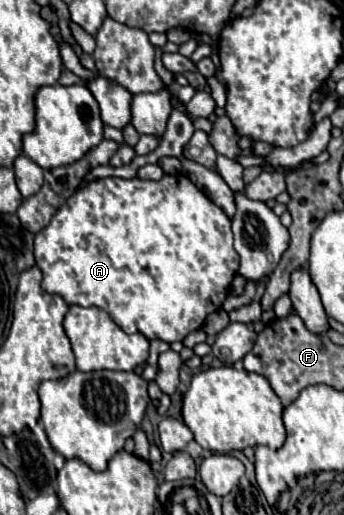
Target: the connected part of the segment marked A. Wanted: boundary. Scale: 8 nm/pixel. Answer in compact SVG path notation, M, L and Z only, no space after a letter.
M165 175L159 181L147 181L139 177L133 179L107 177L107 179L97 179L87 183L83 189L75 191L75 195L71 195L71 199L67 199L67 203L53 215L51 223L35 235L35 261L37 267L43 271L43 289L47 293L61 295L69 305L101 307L111 315L111 319L125 333L139 331L147 339L161 339L165 343L183 341L191 331L201 329L207 315L221 309L223 301L227 299L229 285L239 269L239 255L233 247L233 231L231 231L229 217L223 215L223 211L219 211L219 207L215 207L215 203L211 203L211 199L207 199L207 195L203 195L203 191L199 191L199 187L195 187L195 183L187 179L187 175Z

